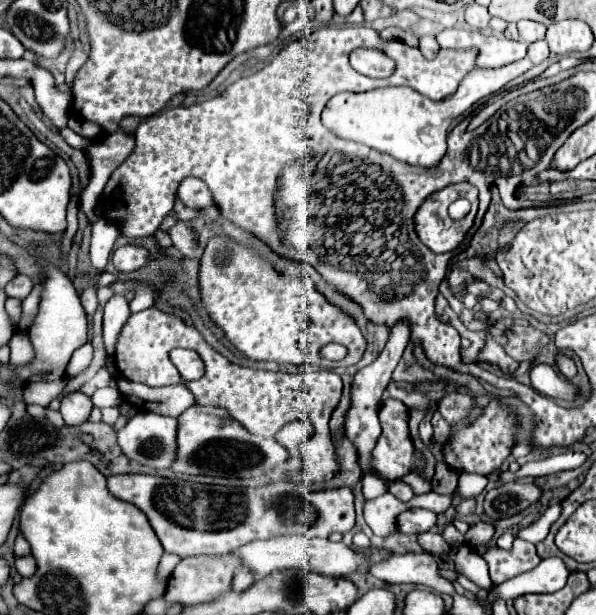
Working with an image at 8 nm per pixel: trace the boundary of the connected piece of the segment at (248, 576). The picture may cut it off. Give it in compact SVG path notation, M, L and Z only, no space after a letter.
M240 569L240 571L236 571L236 575L234 575L232 589L240 593L240 591L246 591L252 583L254 583L254 575L252 575L252 573L248 573L246 569Z

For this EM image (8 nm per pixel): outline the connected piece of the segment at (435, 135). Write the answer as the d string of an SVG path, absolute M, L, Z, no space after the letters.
M528 57L498 67L498 69L472 69L458 86L454 99L446 99L440 103L422 97L410 87L386 87L368 93L338 93L332 97L322 113L322 123L338 137L352 139L364 143L372 149L388 153L408 165L432 169L438 167L444 153L446 153L446 135L450 123L468 111L482 97L488 97L500 91L506 83L516 79L518 75L526 73L532 67Z

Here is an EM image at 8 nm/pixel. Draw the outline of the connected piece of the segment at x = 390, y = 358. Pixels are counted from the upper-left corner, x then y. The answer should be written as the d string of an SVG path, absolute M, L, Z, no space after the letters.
M400 319L390 327L390 335L388 335L386 347L380 353L380 357L372 365L360 369L356 373L356 377L354 377L354 383L352 383L352 407L346 413L346 435L358 449L358 459L360 459L360 467L362 467L364 473L374 473L372 465L370 465L370 459L372 459L372 447L376 445L376 439L380 437L380 423L378 423L378 411L376 411L378 399L384 393L384 389L386 389L386 385L390 381L390 375L392 375L394 367L398 365L408 341L410 341L410 321Z

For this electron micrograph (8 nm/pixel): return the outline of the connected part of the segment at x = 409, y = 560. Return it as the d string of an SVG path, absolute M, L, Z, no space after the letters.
M406 553L406 555L392 555L370 569L370 575L376 579L386 581L388 585L396 583L414 583L426 585L436 593L456 595L450 581L434 575L434 557L430 553Z

